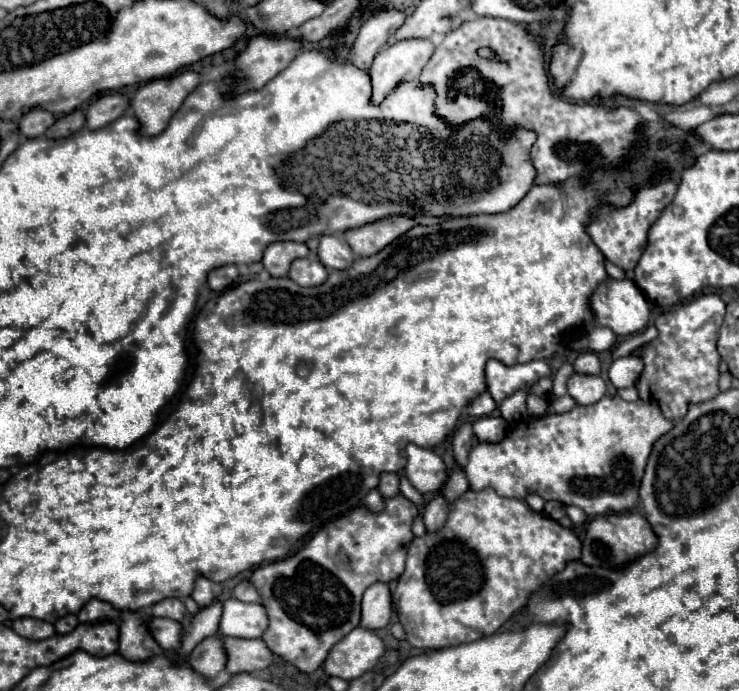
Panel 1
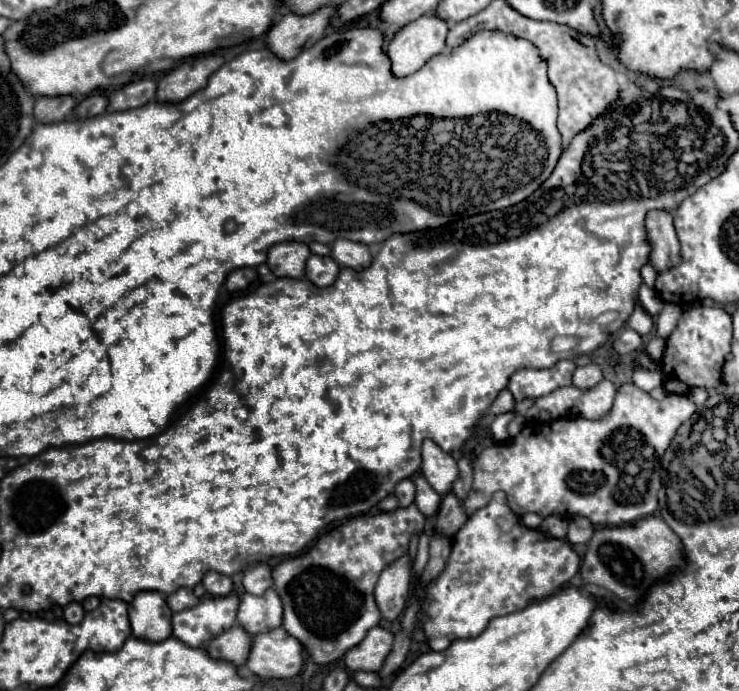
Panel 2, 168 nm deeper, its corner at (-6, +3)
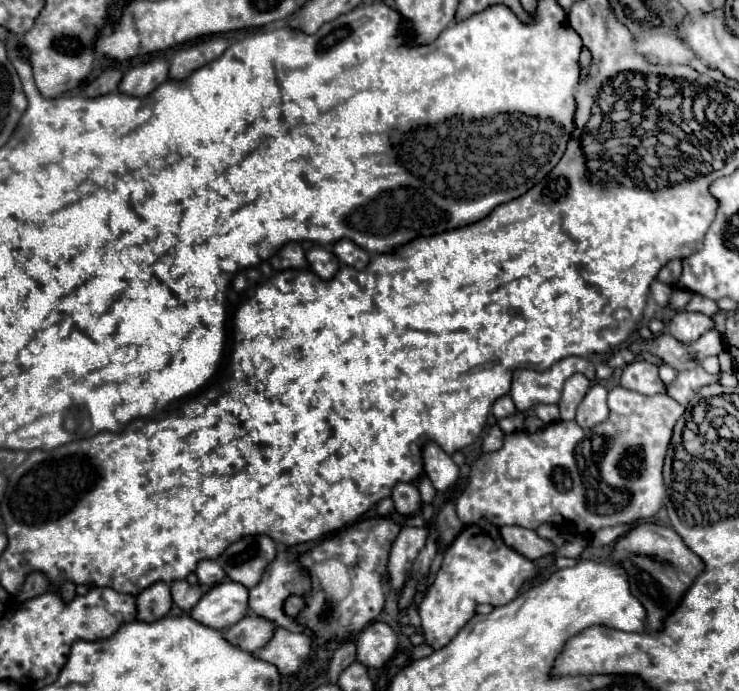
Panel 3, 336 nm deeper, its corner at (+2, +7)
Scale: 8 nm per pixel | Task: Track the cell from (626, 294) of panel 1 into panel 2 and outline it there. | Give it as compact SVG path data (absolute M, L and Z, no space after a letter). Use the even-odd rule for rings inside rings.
M636 305L634 313L630 315L628 327L632 327L632 329L634 329L636 333L640 333L640 335L648 335L648 333L652 331L654 323L652 323L652 317L650 317L650 315L640 307L640 305Z

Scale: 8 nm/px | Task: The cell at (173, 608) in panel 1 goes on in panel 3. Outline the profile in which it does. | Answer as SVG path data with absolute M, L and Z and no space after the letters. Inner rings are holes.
M174 581L170 585L170 593L172 593L172 601L182 611L190 611L198 603L198 599L202 597L200 585L188 585L188 581Z

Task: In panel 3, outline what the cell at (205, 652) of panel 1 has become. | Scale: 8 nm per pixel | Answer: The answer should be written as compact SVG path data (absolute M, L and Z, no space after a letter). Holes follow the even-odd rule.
M246 615L242 621L226 629L224 637L234 647L240 647L248 653L256 653L272 637L272 631L274 631L274 623L256 615Z

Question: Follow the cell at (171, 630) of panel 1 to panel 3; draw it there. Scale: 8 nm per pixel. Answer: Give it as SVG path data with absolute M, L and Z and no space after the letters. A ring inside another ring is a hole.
M224 581L202 595L202 601L190 609L190 617L212 629L228 629L238 623L248 609L248 589L234 581Z

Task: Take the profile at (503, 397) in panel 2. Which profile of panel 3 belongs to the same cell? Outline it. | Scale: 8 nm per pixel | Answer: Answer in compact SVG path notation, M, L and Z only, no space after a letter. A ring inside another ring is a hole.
M504 395L504 397L496 399L496 401L494 401L494 405L492 405L492 415L494 415L496 419L508 417L508 415L512 415L514 411L516 411L516 407L514 407L514 401L512 401L508 395Z

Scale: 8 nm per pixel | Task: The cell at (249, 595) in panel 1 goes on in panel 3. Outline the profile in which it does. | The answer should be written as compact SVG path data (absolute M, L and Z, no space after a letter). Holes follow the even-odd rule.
M266 535L244 537L226 549L218 557L218 563L232 581L250 589L258 585L266 565L274 561L276 551L276 543Z

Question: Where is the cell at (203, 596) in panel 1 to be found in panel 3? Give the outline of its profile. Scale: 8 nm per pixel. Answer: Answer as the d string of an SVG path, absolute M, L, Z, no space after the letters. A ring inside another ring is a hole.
M200 561L196 575L198 575L200 585L204 585L204 587L212 587L212 585L222 583L226 579L224 569L216 561Z

